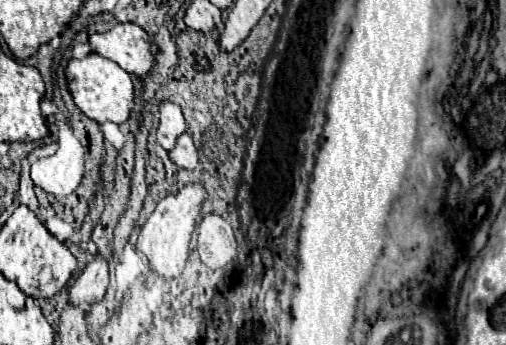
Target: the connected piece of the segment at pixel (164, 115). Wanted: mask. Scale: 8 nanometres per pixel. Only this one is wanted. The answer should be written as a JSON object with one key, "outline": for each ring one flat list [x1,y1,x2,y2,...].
{"outline":[[171,101,159,103,159,115,161,115,161,121,157,127,157,141,163,145,163,149,169,151,175,145,175,139,185,133,187,125,181,109]]}

